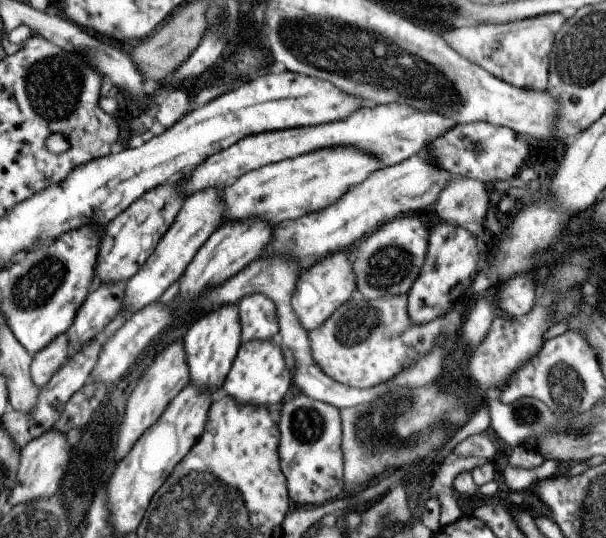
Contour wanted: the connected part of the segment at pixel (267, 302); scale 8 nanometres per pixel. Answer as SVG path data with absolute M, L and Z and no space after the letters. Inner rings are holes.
M256 293L245 296L239 302L239 309L243 323L243 344L279 339L281 326L275 301Z

